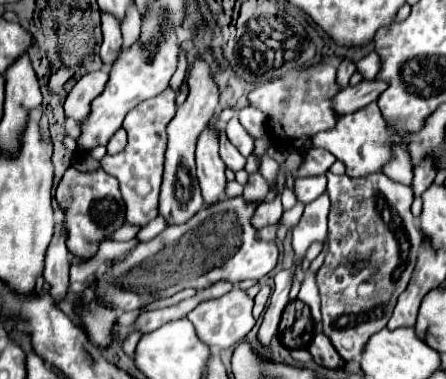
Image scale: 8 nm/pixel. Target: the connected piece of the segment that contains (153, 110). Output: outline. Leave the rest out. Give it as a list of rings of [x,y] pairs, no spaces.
[[[166,88],[162,94],[140,102],[124,118],[124,130],[128,132],[128,144],[122,152],[102,158],[102,168],[120,182],[120,192],[126,202],[126,222],[146,226],[158,216],[158,192],[162,180],[162,164],[166,152],[166,126],[174,118],[174,90]]]

